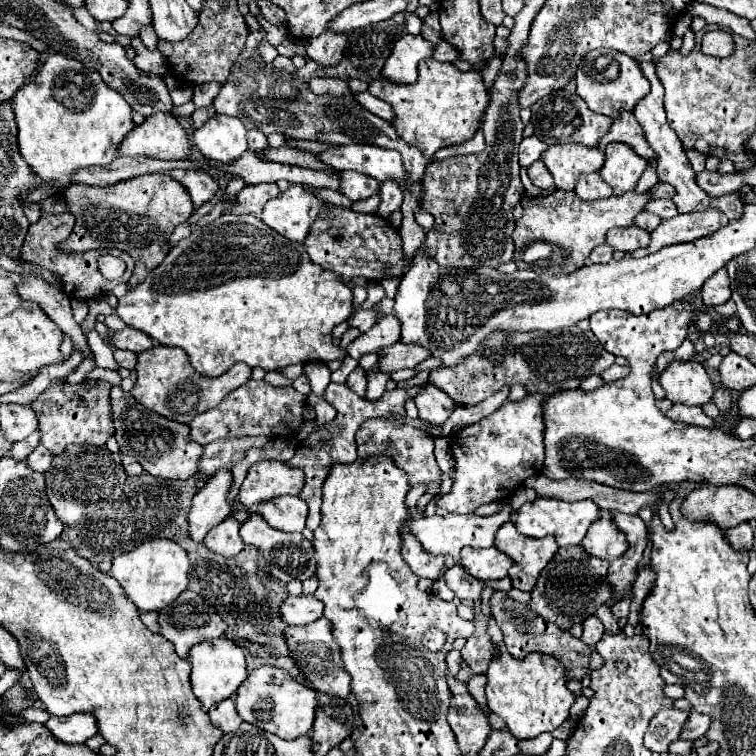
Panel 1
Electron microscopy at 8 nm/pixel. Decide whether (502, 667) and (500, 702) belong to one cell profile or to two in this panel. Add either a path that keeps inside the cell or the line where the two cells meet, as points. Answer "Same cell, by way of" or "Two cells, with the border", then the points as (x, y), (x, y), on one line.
Same cell, by way of (496, 685)

